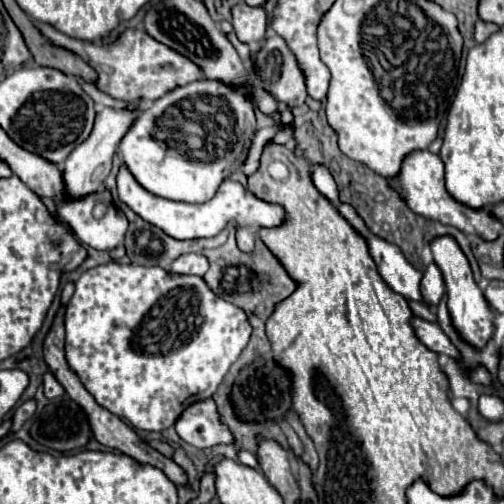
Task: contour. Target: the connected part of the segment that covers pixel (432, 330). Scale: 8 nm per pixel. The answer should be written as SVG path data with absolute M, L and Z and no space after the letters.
M413 317L411 319L411 325L413 325L413 331L417 335L417 339L431 351L435 353L443 353L443 355L449 355L449 357L457 357L459 351L451 345L451 341L445 337L445 333L441 331L441 327L437 323L429 323L421 317Z

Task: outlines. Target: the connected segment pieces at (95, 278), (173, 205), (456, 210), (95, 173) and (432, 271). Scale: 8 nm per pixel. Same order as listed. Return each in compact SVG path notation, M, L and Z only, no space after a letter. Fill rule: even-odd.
M107 263L85 271L67 305L65 359L99 405L135 429L163 431L193 403L211 397L251 335L245 313L213 295L197 275L173 275L161 267Z
M121 165L119 175L117 175L117 193L119 193L119 199L127 207L131 207L141 219L159 227L165 235L173 239L215 237L225 227L229 227L229 221L233 219L237 247L245 253L251 253L255 249L255 235L261 227L279 227L285 219L285 209L281 205L273 205L263 199L257 199L249 189L245 189L241 183L235 183L235 181L223 181L215 197L207 203L179 203L179 201L163 199L163 197L153 197L153 193L141 189L141 185L137 185L137 181L125 169L125 165Z
M411 151L409 155L405 155L401 169L395 177L387 179L389 187L397 191L397 195L405 201L405 205L409 205L409 209L413 209L413 213L423 215L427 219L435 219L441 221L445 225L457 227L463 233L473 233L479 235L487 241L495 239L497 233L503 229L501 221L497 221L495 217L491 217L487 211L479 209L469 209L465 205L461 205L459 201L455 201L447 189L445 189L445 181L443 181L443 161L439 159L439 155L431 153L431 151Z
M105 107L101 113L97 113L91 135L81 145L77 145L77 149L73 149L73 153L63 163L63 185L65 185L67 199L81 199L81 197L87 197L89 193L97 193L103 189L103 183L111 171L111 159L117 151L117 145L119 145L121 137L129 131L137 113L139 111L121 111L119 113L109 107Z
M429 265L429 269L423 275L421 281L421 295L423 295L423 303L429 307L435 307L439 303L439 299L445 293L445 285L443 285L443 275L439 271L437 265Z

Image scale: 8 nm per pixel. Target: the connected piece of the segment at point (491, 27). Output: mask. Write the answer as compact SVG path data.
M477 21L477 25L475 25L475 41L477 43L481 43L481 41L485 41L487 37L491 37L493 33L497 33L501 27L499 25L495 25L495 23L487 23L487 21Z

